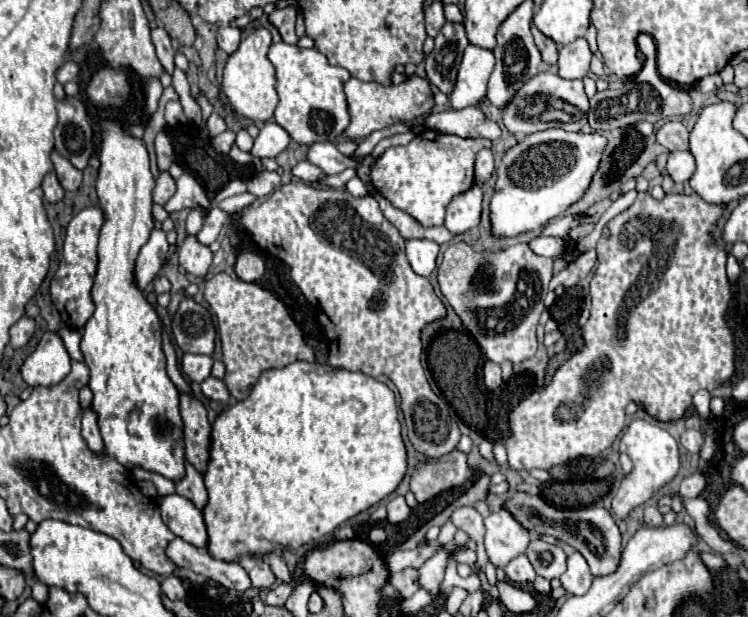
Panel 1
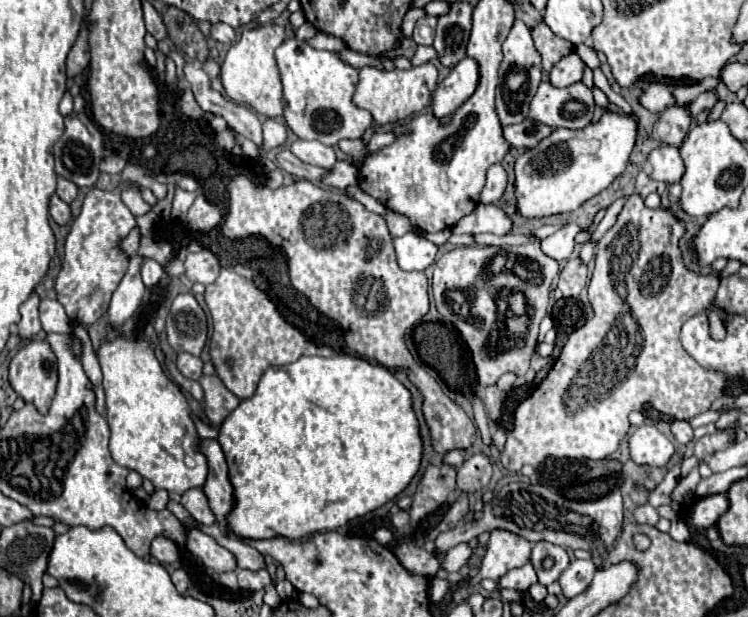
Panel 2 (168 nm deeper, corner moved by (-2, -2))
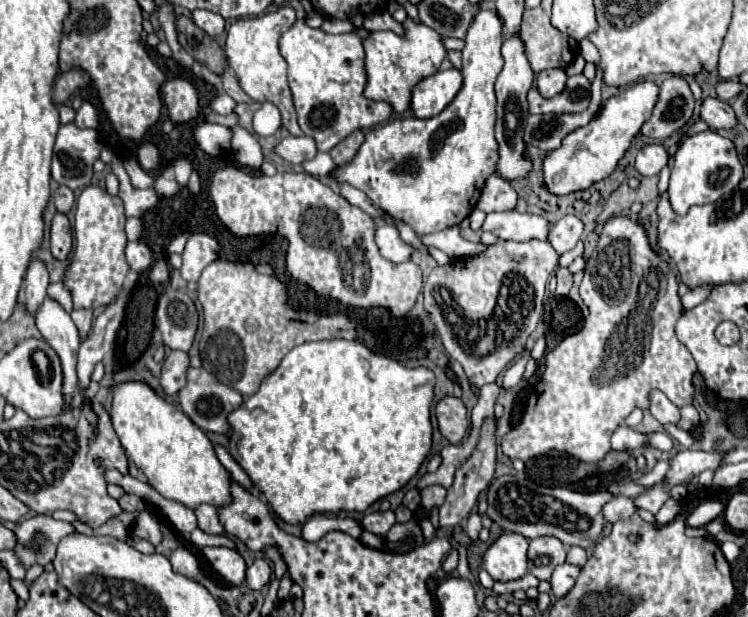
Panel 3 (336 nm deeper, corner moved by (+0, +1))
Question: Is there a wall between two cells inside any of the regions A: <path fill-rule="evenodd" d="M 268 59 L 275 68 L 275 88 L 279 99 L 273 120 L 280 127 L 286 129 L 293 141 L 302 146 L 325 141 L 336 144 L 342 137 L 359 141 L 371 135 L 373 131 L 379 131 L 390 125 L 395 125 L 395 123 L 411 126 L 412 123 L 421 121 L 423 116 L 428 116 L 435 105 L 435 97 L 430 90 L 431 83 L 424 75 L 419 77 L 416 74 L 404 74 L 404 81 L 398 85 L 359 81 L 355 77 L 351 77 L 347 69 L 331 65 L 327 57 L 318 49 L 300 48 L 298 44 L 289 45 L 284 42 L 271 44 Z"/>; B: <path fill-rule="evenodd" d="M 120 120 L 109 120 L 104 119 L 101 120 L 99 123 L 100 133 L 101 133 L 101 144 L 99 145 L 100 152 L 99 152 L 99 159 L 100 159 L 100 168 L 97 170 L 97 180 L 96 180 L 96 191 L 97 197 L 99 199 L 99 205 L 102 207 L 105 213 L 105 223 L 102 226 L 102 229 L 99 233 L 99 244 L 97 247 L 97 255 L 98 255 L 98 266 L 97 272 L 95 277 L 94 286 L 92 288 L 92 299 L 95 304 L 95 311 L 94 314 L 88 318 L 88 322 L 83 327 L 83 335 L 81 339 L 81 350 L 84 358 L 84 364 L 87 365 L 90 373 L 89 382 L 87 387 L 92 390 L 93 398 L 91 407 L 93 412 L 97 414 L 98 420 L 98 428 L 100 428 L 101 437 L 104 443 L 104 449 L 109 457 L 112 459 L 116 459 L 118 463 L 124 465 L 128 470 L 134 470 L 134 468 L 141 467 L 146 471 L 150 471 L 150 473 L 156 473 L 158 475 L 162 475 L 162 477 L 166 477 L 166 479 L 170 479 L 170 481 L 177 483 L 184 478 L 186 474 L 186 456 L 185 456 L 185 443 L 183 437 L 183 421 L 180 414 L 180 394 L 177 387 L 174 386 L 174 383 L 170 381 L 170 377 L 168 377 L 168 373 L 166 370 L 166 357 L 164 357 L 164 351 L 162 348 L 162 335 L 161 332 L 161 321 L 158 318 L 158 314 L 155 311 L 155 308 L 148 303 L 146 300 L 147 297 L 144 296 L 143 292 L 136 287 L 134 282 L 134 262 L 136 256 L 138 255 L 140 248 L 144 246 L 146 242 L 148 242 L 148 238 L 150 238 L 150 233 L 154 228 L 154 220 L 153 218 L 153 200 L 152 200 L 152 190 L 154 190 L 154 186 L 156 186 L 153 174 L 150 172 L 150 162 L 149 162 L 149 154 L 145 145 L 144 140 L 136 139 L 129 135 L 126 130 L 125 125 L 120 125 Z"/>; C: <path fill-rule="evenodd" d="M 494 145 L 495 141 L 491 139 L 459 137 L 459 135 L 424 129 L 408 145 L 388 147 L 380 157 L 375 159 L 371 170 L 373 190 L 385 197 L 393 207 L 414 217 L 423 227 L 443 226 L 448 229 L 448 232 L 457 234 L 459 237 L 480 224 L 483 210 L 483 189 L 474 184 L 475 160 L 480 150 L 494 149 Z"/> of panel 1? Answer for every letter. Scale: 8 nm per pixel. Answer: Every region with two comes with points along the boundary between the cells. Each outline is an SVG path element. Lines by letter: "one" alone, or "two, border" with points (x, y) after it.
A: two, border (351, 78), (342, 86), (350, 117), (349, 123), (343, 131), (343, 136)
B: one
C: two, border (473, 183), (470, 188), (457, 194), (446, 205), (443, 225)

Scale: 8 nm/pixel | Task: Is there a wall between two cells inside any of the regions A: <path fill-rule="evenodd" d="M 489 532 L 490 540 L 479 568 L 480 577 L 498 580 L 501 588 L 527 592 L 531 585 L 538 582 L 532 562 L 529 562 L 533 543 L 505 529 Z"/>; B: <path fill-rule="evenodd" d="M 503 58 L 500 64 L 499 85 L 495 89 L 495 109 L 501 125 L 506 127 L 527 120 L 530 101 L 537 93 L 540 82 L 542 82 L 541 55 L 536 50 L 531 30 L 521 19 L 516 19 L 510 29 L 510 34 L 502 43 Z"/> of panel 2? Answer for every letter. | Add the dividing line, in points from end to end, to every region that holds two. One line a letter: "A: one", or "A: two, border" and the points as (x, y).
A: two, border (528, 562), (523, 562), (519, 566), (511, 568), (498, 580)
B: one

